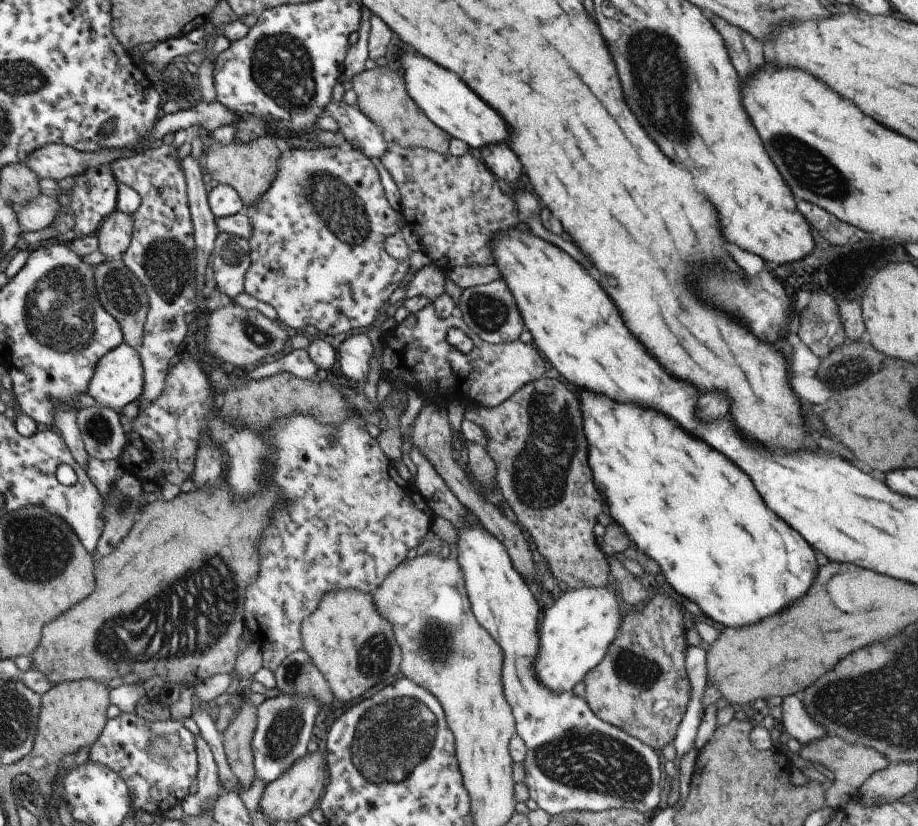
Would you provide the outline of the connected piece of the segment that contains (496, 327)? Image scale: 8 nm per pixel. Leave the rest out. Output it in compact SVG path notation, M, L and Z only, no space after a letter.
M502 278L464 289L458 300L458 306L466 326L487 343L510 344L520 338L525 325L524 320L510 289Z

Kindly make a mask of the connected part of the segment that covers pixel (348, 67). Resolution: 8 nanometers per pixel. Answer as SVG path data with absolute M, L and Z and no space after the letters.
M362 6L361 20L359 23L358 43L356 46L349 46L347 50L341 75L338 76L340 82L352 80L353 76L365 71L365 62L368 59L368 36L370 30L370 17L372 16L368 8Z

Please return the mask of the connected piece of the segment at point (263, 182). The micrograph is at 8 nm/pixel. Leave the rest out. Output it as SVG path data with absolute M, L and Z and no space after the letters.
M266 135L243 143L232 141L230 144L220 144L218 140L210 140L204 147L207 174L220 184L227 184L238 191L244 207L254 204L263 192L267 191L277 171L277 160L281 159L281 152L274 143L274 139Z

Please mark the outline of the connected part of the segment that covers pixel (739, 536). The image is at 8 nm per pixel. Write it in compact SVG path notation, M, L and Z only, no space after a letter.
M586 390L580 392L580 408L582 408L582 416L584 416L584 434L586 434L586 440L590 446L588 460L594 474L594 482L603 495L605 509L615 522L622 526L634 546L658 562L666 580L678 594L696 602L704 610L704 614L710 616L718 624L744 626L744 624L754 624L754 622L762 620L764 616L780 612L782 606L786 608L788 604L792 604L796 598L800 598L806 592L806 588L818 568L814 550L794 528L790 528L770 508L766 508L766 504L764 504L762 496L756 492L752 480L742 470L738 470L738 466L732 464L732 460L726 460L726 456L722 456L714 448L708 448L708 444L704 440L690 436L686 430L682 430L678 424L674 424L668 416L654 412L654 408L646 410L638 404L618 404L614 400L608 400L608 396L600 396L596 392L586 392Z

